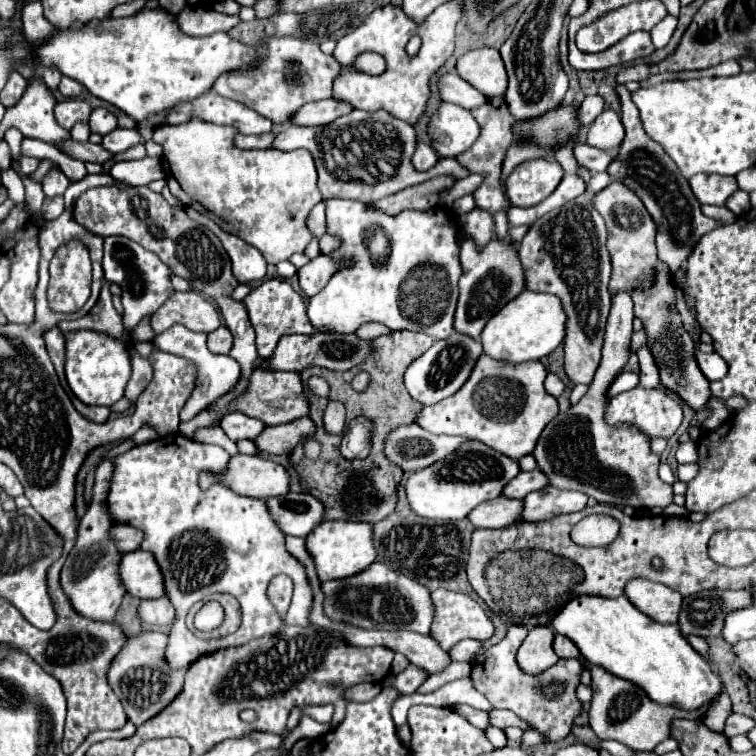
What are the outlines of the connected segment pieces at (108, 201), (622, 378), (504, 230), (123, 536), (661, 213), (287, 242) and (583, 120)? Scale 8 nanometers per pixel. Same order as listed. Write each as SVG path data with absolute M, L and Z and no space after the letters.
M148 186L128 188L128 190L116 190L116 188L92 188L92 190L86 190L78 198L72 216L74 216L74 220L78 224L82 224L84 228L92 230L98 236L114 236L114 234L118 234L118 236L126 236L130 240L136 240L146 250L154 252L166 266L170 266L170 270L176 276L182 276L184 280L188 280L192 284L194 290L210 296L218 304L226 326L234 334L234 346L230 350L230 356L236 358L240 362L240 366L242 366L240 382L228 396L220 398L210 412L200 412L190 422L182 422L180 432L184 436L192 436L196 428L206 428L206 426L218 422L224 414L228 414L228 402L244 392L244 388L248 386L248 378L250 378L252 370L258 366L254 330L252 330L252 324L248 320L244 304L240 300L232 298L232 292L238 286L238 282L236 282L236 278L232 274L230 258L228 258L222 242L208 228L204 228L204 226L196 224L194 220L190 220L182 208L168 206L164 196L152 192Z
M622 372L622 374L618 374L618 376L612 380L612 384L610 384L608 392L606 392L606 398L610 400L610 398L614 398L616 394L626 392L626 390L636 388L636 386L638 386L638 374L632 374L632 372Z
M500 210L494 214L494 222L496 222L496 238L498 240L506 240L508 238L508 218L506 218L506 210Z
M116 524L110 528L110 538L116 542L116 548L124 554L124 552L132 552L138 548L142 534L138 530L132 530L130 526Z
M616 86L618 98L620 98L620 118L626 130L626 136L618 148L616 158L612 160L612 164L608 166L608 174L612 180L624 184L628 190L632 190L646 206L646 210L650 212L650 216L654 218L656 226L658 226L658 236L656 236L656 246L658 246L658 258L662 262L666 262L670 266L670 272L676 272L684 260L688 258L688 254L692 252L692 246L696 246L696 242L708 232L720 226L718 220L708 218L702 214L700 210L700 202L694 198L688 180L680 174L680 170L676 170L676 164L668 158L668 154L664 154L664 150L660 150L660 146L656 146L656 142L652 142L642 126L640 126L640 116L638 110L634 106L634 102L630 100L630 92L626 90L626 86Z
M192 120L176 126L160 126L154 132L154 142L164 148L162 162L168 172L168 186L178 200L188 208L194 208L212 218L224 232L236 234L244 242L258 248L268 264L288 260L296 252L304 252L312 234L306 228L308 212L322 200L317 186L317 170L312 154L304 148L292 152L280 150L236 150L232 146L236 130L232 126L220 126L214 122Z
M586 96L578 108L580 126L588 126L596 120L596 116L604 110L604 100L600 96Z

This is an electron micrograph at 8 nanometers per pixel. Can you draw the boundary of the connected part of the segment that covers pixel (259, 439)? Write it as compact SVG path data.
M304 416L298 420L292 420L288 424L278 426L266 426L260 436L256 436L254 444L262 454L290 454L292 448L304 440L308 434L312 434L314 422Z

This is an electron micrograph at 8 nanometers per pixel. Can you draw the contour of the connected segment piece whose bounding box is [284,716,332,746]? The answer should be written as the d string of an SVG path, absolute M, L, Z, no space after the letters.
M302 716L300 724L298 724L298 726L294 728L294 732L284 740L284 744L286 744L286 746L292 746L292 744L294 744L296 740L300 740L300 738L318 738L318 736L326 734L330 728L332 728L330 724L318 724L316 720Z

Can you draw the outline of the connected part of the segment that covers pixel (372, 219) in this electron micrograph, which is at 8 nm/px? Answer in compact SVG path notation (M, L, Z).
M324 200L326 204L326 232L340 240L340 248L330 254L334 262L348 262L330 282L310 300L308 318L314 328L326 328L332 334L354 333L364 320L376 320L390 330L412 330L424 332L434 340L444 340L452 334L454 310L458 300L458 278L462 274L460 266L460 246L456 242L458 228L452 224L450 210L432 208L426 212L404 210L400 216L386 216L378 210L366 208L366 204L356 200Z

